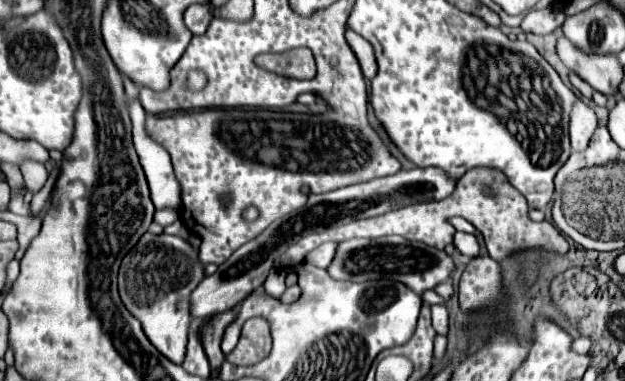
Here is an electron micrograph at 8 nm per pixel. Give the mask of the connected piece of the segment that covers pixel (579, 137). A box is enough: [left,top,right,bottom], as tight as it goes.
[569,101,597,151]

